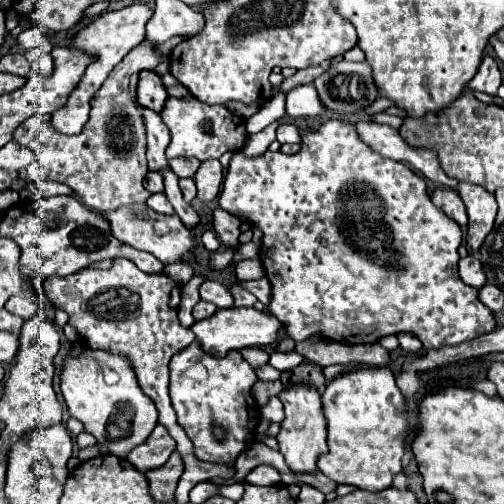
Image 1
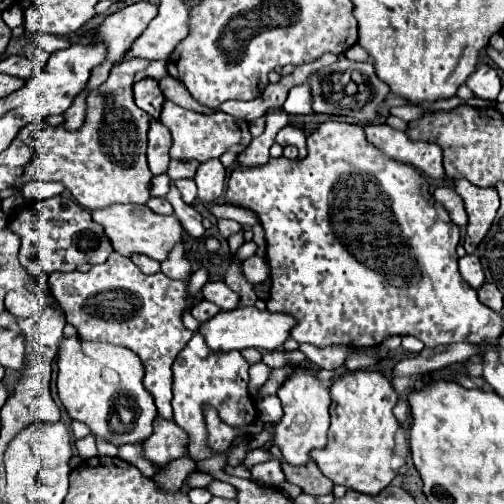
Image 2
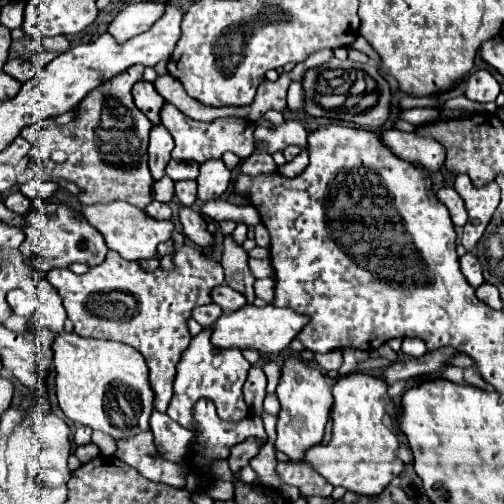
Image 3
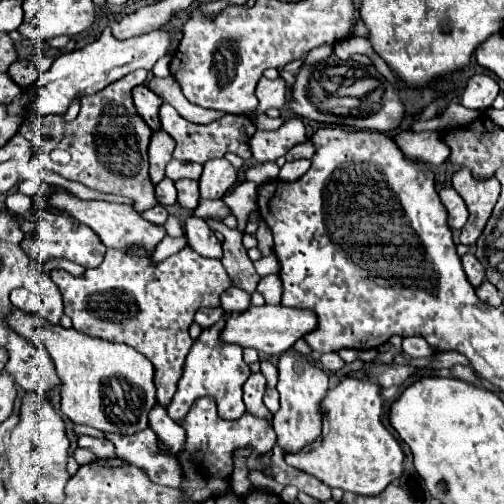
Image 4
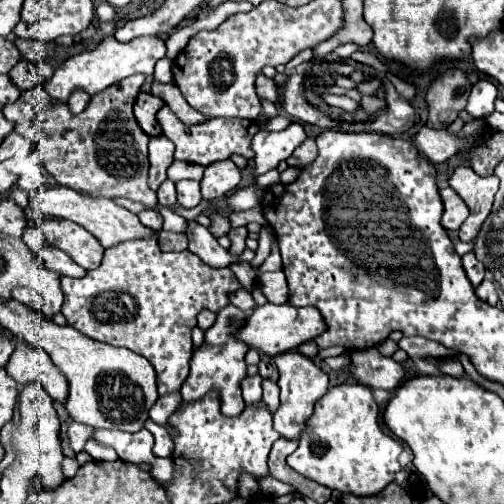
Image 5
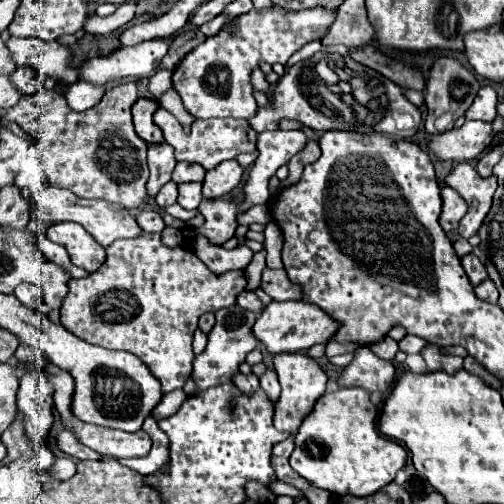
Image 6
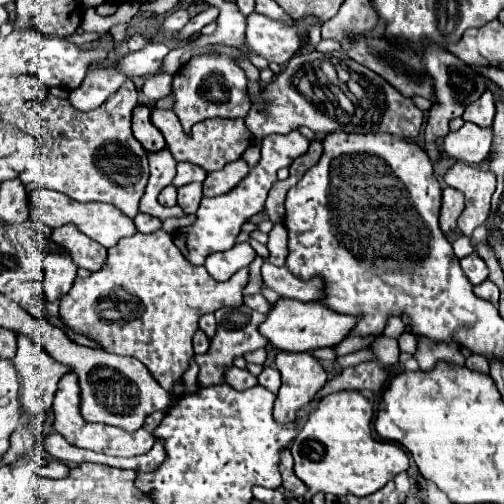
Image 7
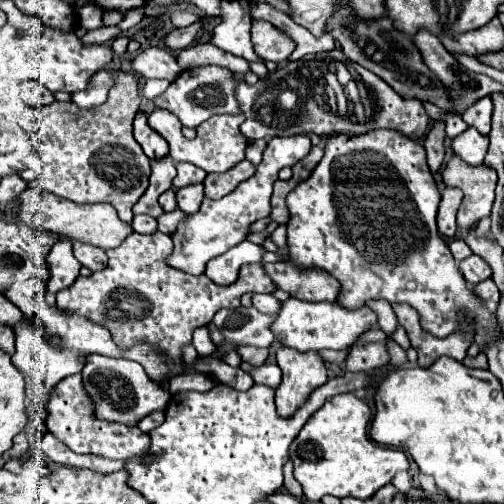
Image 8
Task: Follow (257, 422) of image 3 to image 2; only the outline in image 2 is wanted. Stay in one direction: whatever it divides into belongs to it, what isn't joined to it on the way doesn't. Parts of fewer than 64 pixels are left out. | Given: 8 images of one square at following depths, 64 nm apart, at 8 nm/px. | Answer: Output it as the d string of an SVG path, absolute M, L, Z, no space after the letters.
M204 406L202 408L204 410L204 422L206 422L206 428L208 428L208 448L212 448L212 450L216 450L216 452L228 452L228 448L230 448L230 444L236 440L236 436L238 438L242 438L242 436L248 436L248 434L260 434L262 430L264 430L264 422L262 420L256 420L254 424L250 424L248 428L242 428L242 430L238 430L238 428L232 428L232 426L228 426L228 424L224 424L220 418L218 418L218 414L216 414L216 410L210 406Z

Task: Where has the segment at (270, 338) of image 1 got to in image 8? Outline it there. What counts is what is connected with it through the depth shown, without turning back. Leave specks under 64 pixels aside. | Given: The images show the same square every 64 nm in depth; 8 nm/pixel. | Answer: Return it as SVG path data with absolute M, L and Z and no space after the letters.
M290 298L282 304L282 310L272 324L272 332L280 340L280 344L290 346L300 352L308 350L348 350L364 332L374 328L378 324L378 316L370 308L340 308L338 302L302 302L296 298Z

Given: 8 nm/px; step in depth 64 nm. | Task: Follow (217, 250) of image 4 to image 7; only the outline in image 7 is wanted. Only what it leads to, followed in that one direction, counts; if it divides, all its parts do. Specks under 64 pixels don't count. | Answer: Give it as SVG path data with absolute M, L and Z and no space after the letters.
M248 242L236 244L234 248L226 250L226 252L216 252L212 256L208 256L206 260L206 270L214 280L228 280L236 270L248 266L252 260L256 258L254 248Z

